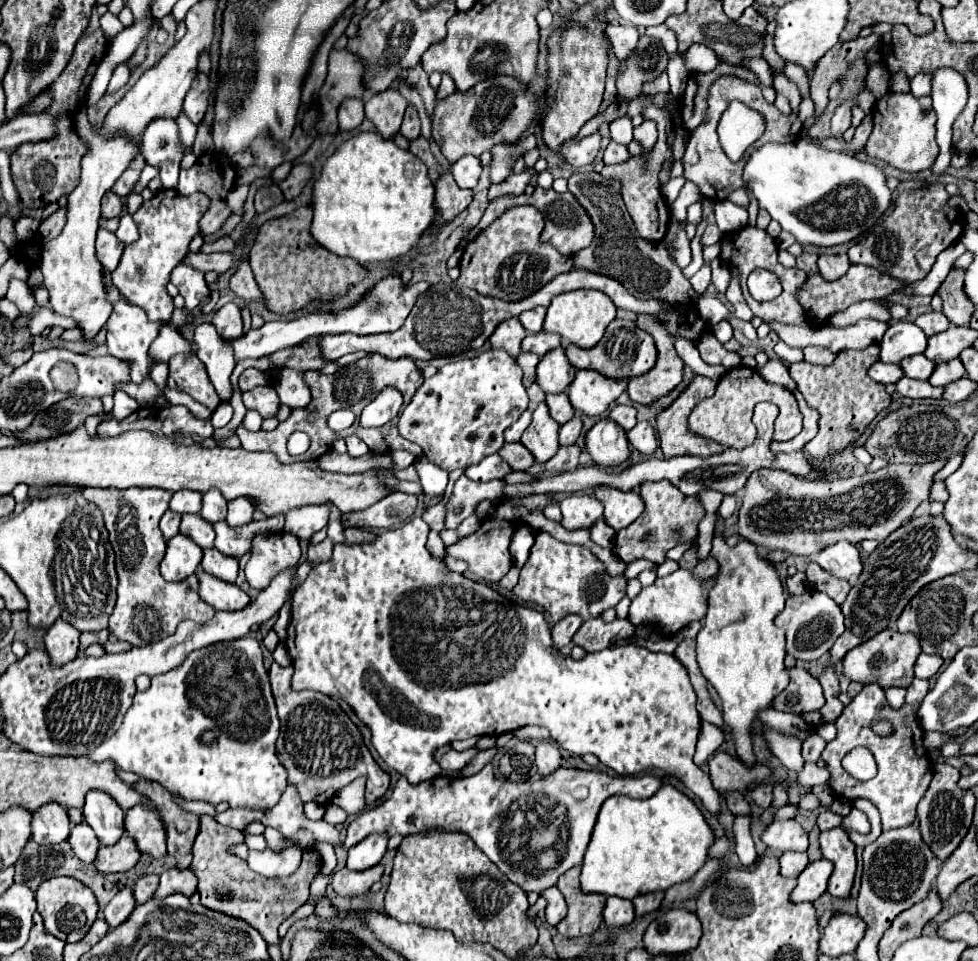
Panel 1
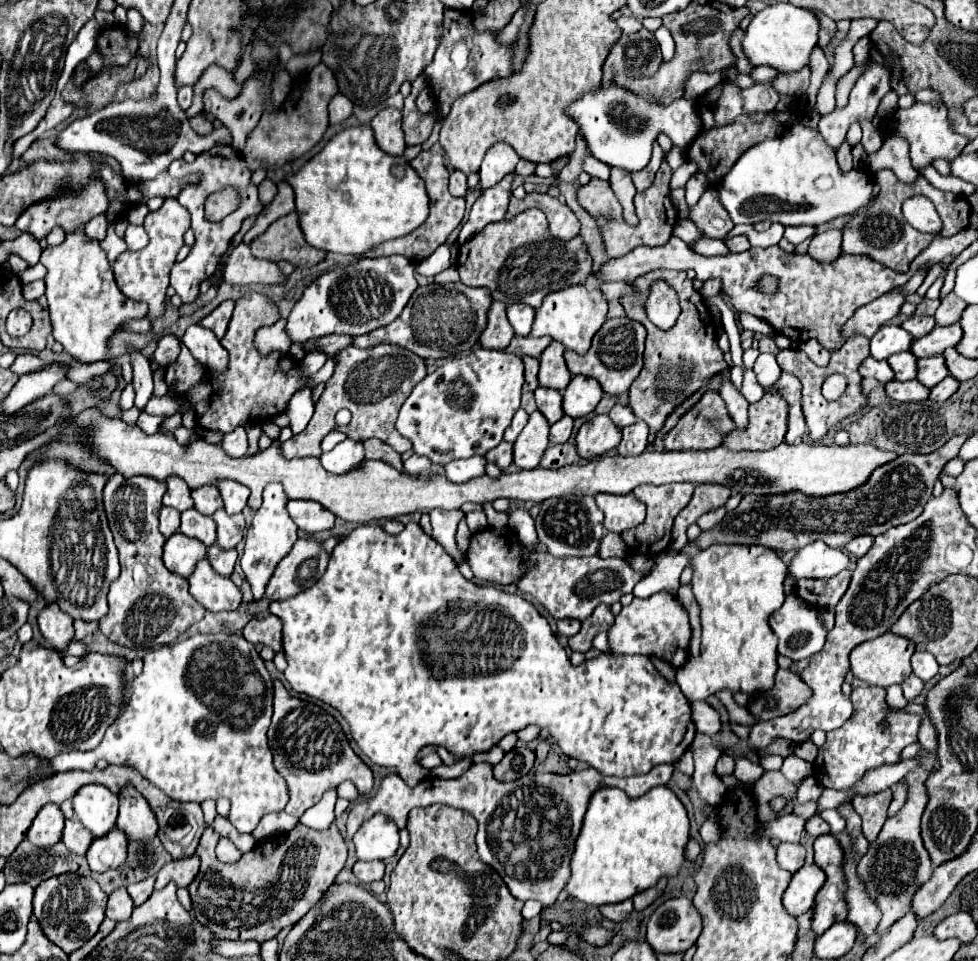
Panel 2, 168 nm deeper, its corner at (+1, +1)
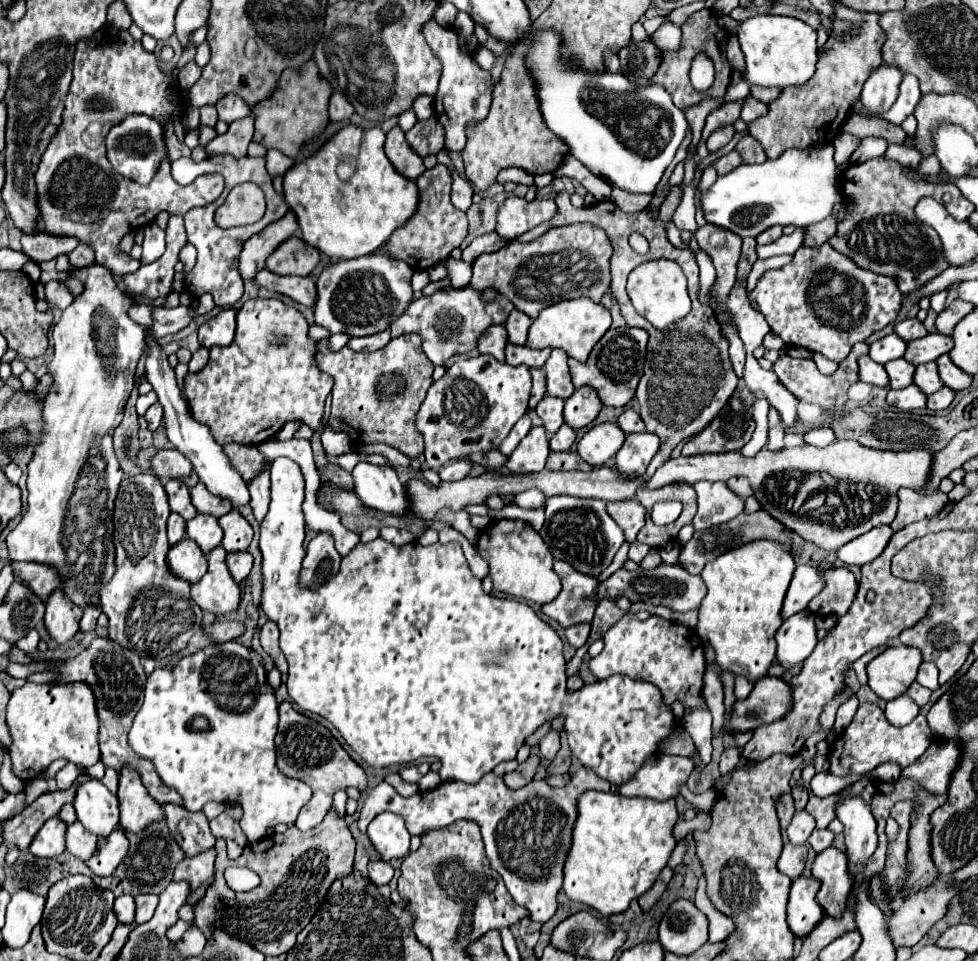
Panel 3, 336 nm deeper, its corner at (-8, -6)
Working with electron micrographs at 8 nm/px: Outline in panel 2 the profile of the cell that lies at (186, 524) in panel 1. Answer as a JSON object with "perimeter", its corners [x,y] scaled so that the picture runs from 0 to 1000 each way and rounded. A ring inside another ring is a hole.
{"perimeter":[[[202,531],[186,533],[184,554],[196,560],[202,560],[209,568],[217,568],[221,564],[221,545],[215,537],[207,537]]]}

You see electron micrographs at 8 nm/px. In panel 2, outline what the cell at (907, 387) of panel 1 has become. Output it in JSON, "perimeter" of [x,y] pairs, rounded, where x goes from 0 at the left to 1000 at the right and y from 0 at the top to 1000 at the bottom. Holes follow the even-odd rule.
{"perimeter":[[[912,395],[906,400],[906,410],[916,418],[939,418],[939,416],[947,416],[951,406],[939,395],[928,395],[928,398]]]}

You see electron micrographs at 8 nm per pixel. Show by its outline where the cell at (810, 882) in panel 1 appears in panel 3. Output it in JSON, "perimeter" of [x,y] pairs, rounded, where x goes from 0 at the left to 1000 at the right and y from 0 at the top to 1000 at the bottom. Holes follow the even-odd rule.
{"perimeter":[[[817,913],[809,921],[807,942],[805,942],[805,963],[813,975],[825,975],[831,965],[842,956],[842,946],[835,940],[835,927],[839,919],[831,913]]]}

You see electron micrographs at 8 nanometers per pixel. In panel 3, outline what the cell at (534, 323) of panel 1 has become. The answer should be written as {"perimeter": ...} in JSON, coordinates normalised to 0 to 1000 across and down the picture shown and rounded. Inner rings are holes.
{"perimeter":[[[525,322],[518,330],[518,334],[514,336],[514,340],[518,342],[518,355],[525,357],[525,359],[537,359],[539,344],[541,344],[543,336],[545,336],[543,330],[539,330],[533,324]]]}

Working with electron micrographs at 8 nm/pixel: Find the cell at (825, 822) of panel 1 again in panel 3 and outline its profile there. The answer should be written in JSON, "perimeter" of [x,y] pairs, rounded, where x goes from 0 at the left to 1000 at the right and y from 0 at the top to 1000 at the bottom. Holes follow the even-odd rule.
{"perimeter":[[[833,863],[825,875],[827,875],[827,879],[829,879],[835,888],[839,888],[839,886],[844,886],[846,881],[850,881],[852,871],[854,871],[854,869],[852,869],[848,863]]]}

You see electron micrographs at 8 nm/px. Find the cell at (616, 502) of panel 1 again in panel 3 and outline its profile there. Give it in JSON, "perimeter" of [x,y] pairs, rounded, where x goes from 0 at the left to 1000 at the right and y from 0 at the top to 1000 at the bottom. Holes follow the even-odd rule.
{"perimeter":[[[651,519],[621,523],[621,534],[639,553],[641,565],[649,563],[653,550],[660,546],[660,530],[655,528],[655,523],[651,523]]]}

